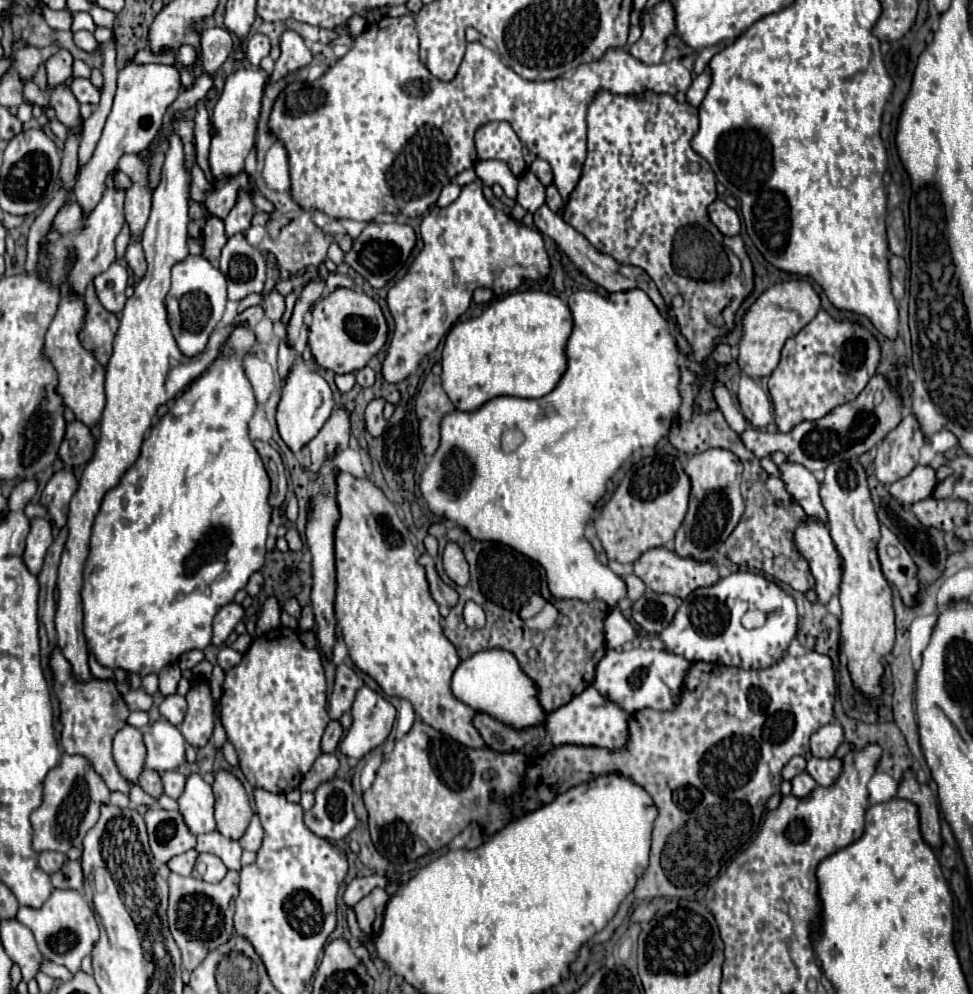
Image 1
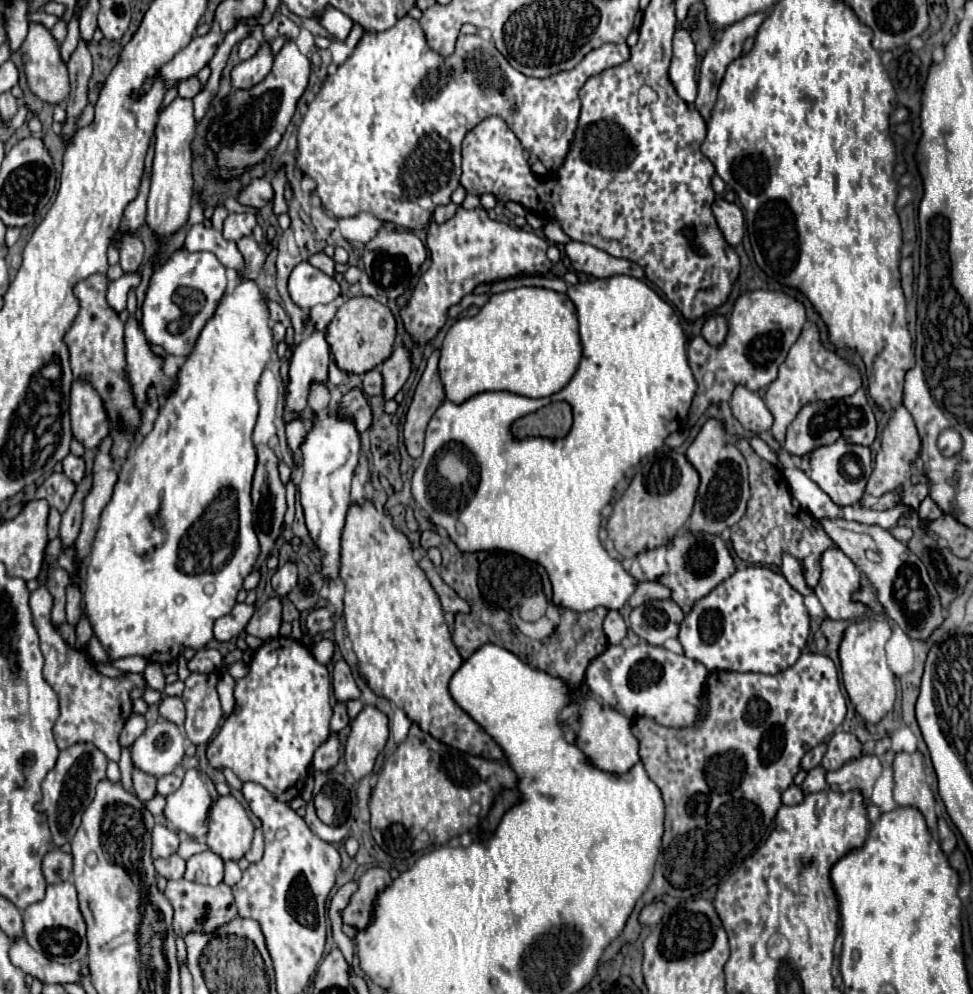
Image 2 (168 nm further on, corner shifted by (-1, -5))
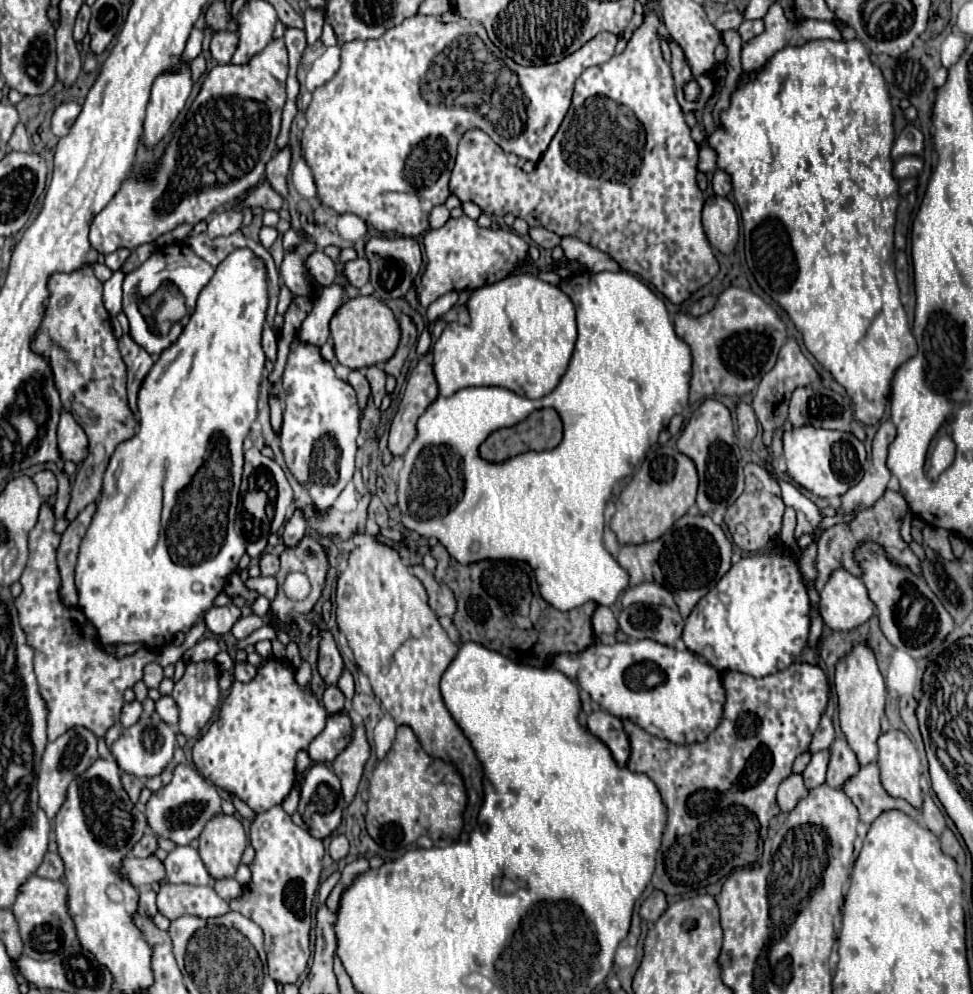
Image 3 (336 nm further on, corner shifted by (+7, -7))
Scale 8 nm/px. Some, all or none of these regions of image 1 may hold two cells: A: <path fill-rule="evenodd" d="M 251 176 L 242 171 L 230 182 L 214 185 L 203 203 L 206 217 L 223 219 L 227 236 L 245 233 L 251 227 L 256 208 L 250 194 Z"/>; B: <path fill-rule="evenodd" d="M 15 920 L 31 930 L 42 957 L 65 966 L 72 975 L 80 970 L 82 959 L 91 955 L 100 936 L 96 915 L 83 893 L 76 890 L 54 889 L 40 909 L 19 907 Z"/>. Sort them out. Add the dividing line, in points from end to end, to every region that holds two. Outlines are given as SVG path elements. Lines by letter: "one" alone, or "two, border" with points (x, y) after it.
A: two, border (249, 190), (241, 188), (236, 193), (234, 205), (224, 219)
B: one

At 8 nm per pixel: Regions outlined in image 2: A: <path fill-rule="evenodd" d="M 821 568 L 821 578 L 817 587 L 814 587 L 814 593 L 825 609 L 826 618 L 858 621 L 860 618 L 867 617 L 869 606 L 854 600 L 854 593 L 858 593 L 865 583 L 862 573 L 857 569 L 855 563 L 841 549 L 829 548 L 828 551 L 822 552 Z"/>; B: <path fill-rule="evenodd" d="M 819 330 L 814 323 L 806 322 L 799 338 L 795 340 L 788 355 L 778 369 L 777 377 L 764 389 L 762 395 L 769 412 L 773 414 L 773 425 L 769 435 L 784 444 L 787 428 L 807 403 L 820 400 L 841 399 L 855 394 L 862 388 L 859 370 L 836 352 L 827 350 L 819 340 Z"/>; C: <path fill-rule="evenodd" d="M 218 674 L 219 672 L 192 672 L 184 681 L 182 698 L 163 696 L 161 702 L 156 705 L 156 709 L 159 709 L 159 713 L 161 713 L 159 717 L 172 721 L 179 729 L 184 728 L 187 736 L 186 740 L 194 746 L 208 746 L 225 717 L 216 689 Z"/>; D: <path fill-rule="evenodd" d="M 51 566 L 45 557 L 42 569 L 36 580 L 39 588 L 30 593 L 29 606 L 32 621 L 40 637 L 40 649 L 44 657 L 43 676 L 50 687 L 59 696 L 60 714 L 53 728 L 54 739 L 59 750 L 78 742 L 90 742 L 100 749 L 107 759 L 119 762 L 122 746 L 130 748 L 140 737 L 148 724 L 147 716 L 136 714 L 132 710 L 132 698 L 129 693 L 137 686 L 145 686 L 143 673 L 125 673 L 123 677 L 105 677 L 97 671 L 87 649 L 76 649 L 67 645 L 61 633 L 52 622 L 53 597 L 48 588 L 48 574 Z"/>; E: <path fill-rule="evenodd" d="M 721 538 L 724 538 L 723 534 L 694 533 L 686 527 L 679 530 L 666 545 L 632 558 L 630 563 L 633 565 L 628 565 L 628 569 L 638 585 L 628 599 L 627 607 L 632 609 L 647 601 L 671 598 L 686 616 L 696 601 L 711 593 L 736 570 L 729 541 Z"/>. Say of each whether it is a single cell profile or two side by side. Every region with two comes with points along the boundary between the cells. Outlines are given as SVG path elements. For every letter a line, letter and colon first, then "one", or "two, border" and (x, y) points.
A: one
B: one
C: two, border (182, 698), (185, 709), (184, 727)
D: two, border (133, 712), (126, 719), (120, 730), (119, 742), (122, 745)
E: two, border (638, 582), (645, 580), (661, 582), (671, 591), (671, 597)

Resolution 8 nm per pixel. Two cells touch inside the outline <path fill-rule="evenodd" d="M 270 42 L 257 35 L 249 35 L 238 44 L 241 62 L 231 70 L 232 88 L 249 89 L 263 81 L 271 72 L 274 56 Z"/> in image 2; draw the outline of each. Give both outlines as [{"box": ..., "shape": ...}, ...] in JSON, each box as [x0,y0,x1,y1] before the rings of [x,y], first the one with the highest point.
[{"box":[238,35,261,62],"shape":[[[249,35],[246,39],[242,39],[238,44],[238,57],[241,62],[253,57],[257,53],[257,50],[261,46],[261,37],[257,35]]]},{"box":[231,39,274,89],"shape":[[[261,39],[261,46],[253,57],[235,65],[231,70],[232,88],[249,89],[263,81],[271,72],[274,56],[269,46],[270,42]]]}]

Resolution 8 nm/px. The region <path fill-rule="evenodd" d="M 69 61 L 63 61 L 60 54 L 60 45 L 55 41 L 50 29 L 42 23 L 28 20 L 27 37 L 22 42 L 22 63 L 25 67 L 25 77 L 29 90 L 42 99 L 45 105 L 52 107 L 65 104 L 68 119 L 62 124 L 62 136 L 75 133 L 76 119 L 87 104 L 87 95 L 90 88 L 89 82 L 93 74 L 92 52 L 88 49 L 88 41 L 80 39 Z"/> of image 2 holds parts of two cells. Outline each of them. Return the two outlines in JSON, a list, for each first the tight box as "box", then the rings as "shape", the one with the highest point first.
[{"box":[22,20,70,107],"shape":[[[28,20],[27,37],[22,42],[22,63],[25,67],[25,77],[29,90],[42,99],[45,105],[52,107],[65,104],[70,93],[70,81],[66,61],[63,61],[60,54],[60,45],[55,41],[50,29],[42,23]]]},{"box":[62,39,93,136],"shape":[[[80,39],[69,61],[66,62],[70,81],[70,93],[65,102],[68,119],[62,124],[62,136],[75,133],[76,119],[87,104],[89,82],[93,74],[92,52],[88,49],[88,41]]]}]

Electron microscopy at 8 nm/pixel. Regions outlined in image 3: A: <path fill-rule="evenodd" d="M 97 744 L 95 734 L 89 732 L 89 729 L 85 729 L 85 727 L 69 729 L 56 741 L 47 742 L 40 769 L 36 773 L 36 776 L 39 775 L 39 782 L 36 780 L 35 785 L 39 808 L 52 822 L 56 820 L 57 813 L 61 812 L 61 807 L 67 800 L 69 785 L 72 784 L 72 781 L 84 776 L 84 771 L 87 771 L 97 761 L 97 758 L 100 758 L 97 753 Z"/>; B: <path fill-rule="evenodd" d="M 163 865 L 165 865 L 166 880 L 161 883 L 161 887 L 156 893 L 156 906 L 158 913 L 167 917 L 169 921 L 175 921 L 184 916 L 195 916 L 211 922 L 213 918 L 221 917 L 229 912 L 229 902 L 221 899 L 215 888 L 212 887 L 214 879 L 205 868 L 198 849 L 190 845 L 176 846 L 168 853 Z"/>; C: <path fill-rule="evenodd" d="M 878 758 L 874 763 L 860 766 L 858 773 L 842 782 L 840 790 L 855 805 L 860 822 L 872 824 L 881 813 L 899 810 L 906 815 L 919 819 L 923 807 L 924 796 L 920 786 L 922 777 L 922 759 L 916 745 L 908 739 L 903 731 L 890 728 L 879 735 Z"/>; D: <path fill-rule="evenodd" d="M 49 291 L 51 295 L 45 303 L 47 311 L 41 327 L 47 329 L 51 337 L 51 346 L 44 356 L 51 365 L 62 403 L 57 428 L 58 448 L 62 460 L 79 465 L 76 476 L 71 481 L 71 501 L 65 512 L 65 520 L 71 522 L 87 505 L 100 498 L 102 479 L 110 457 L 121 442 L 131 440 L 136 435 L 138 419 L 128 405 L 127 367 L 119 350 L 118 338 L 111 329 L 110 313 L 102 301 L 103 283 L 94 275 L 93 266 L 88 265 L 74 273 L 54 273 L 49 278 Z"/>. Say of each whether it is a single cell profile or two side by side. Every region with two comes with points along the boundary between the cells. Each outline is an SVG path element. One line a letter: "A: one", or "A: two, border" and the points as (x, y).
A: one
B: two, border (165, 880), (173, 883), (211, 884)
C: two, border (876, 762), (880, 784), (884, 790), (891, 796), (906, 800), (920, 811)
D: two, border (62, 410), (67, 410), (72, 415), (87, 437), (87, 455), (79, 465)

